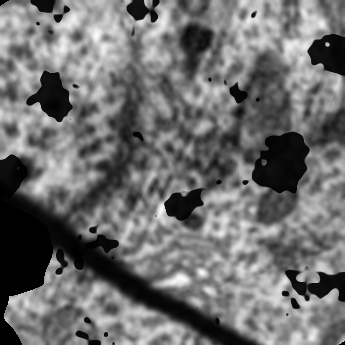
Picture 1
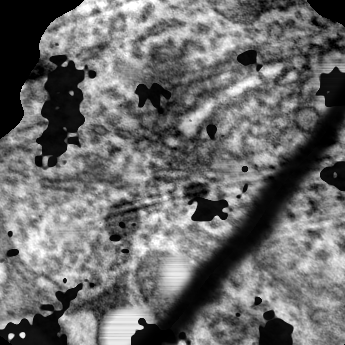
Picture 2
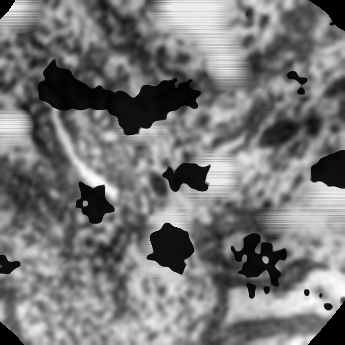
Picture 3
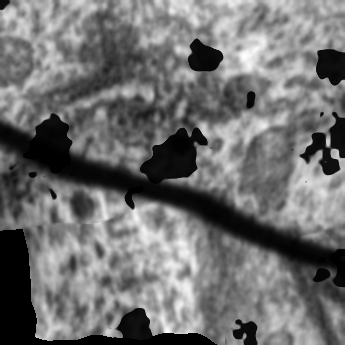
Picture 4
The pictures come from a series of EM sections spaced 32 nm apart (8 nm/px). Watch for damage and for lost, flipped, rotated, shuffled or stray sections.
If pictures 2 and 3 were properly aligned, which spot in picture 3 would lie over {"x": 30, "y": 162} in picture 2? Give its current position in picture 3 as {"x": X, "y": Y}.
{"x": 100, "y": 321}

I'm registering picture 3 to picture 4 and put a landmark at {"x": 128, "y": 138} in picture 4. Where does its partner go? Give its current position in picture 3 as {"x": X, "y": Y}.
{"x": 117, "y": 147}

